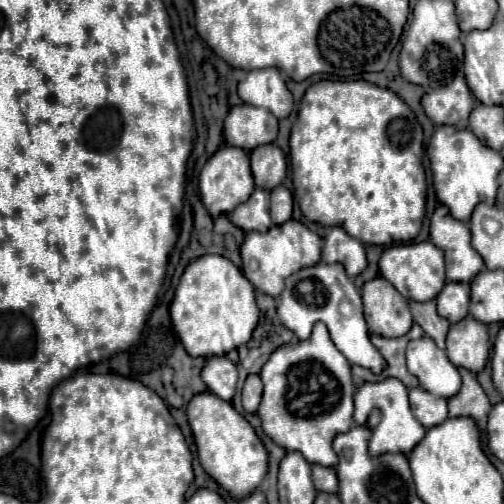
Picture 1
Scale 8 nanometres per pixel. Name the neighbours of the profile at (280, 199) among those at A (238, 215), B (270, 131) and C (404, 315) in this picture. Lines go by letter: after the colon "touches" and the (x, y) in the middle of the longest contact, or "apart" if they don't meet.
A: touches (269, 208)
B: apart
C: apart

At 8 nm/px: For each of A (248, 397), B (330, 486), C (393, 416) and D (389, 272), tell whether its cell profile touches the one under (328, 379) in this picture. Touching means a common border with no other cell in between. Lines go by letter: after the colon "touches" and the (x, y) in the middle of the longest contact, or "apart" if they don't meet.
A: touches (262, 392)
B: touches (323, 465)
C: touches (353, 407)
D: apart

